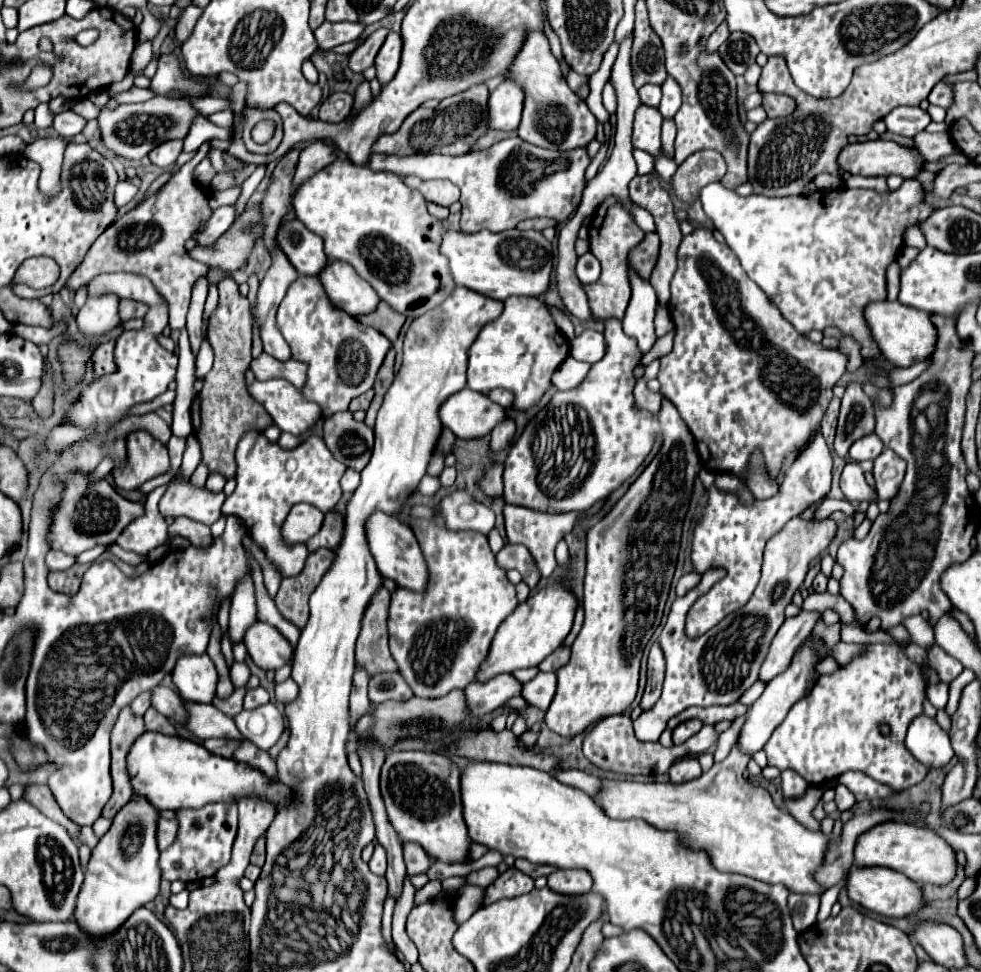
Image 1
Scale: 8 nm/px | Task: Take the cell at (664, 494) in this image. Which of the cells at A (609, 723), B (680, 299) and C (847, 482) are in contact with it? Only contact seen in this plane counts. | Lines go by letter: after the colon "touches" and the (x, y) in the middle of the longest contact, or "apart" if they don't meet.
A: touches (604, 718)
B: touches (687, 428)
C: apart

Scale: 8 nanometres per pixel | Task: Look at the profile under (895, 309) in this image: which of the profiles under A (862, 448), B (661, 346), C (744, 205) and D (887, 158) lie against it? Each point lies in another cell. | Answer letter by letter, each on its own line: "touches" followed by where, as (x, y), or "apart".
A: apart
B: apart
C: touches (866, 324)
D: apart

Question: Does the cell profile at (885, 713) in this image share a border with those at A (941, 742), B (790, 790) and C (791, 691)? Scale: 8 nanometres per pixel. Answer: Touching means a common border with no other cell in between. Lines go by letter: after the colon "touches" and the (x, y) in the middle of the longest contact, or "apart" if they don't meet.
A: touches (907, 747)
B: touches (798, 774)
C: touches (781, 721)

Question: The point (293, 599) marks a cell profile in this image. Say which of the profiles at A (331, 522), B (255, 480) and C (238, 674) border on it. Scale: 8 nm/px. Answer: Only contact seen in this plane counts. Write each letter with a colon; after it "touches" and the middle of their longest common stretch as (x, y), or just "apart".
A: touches (320, 548)
B: touches (301, 569)
C: apart

